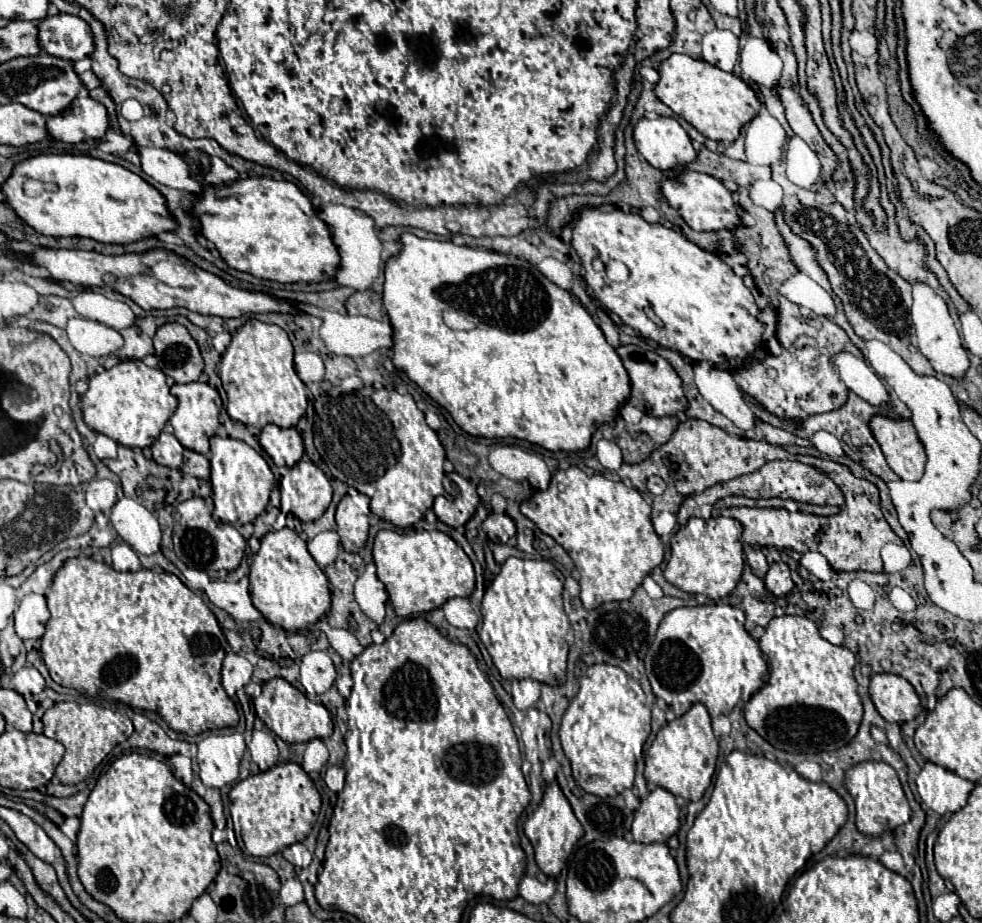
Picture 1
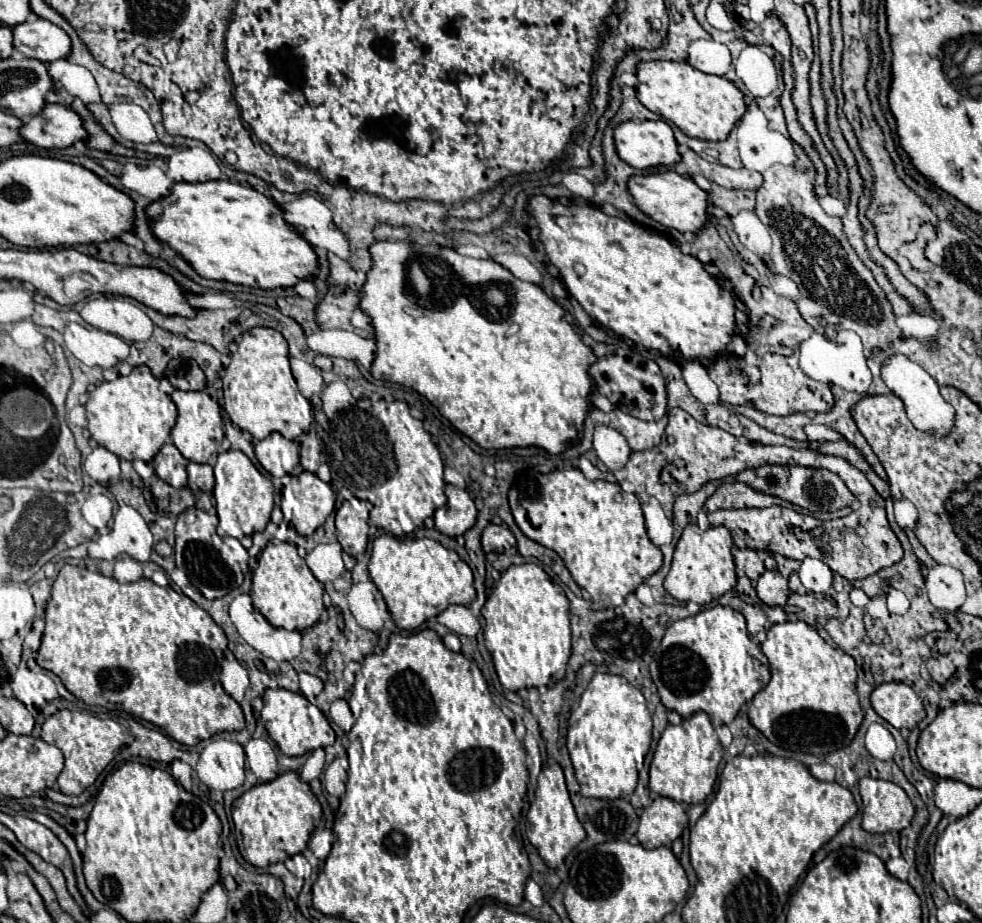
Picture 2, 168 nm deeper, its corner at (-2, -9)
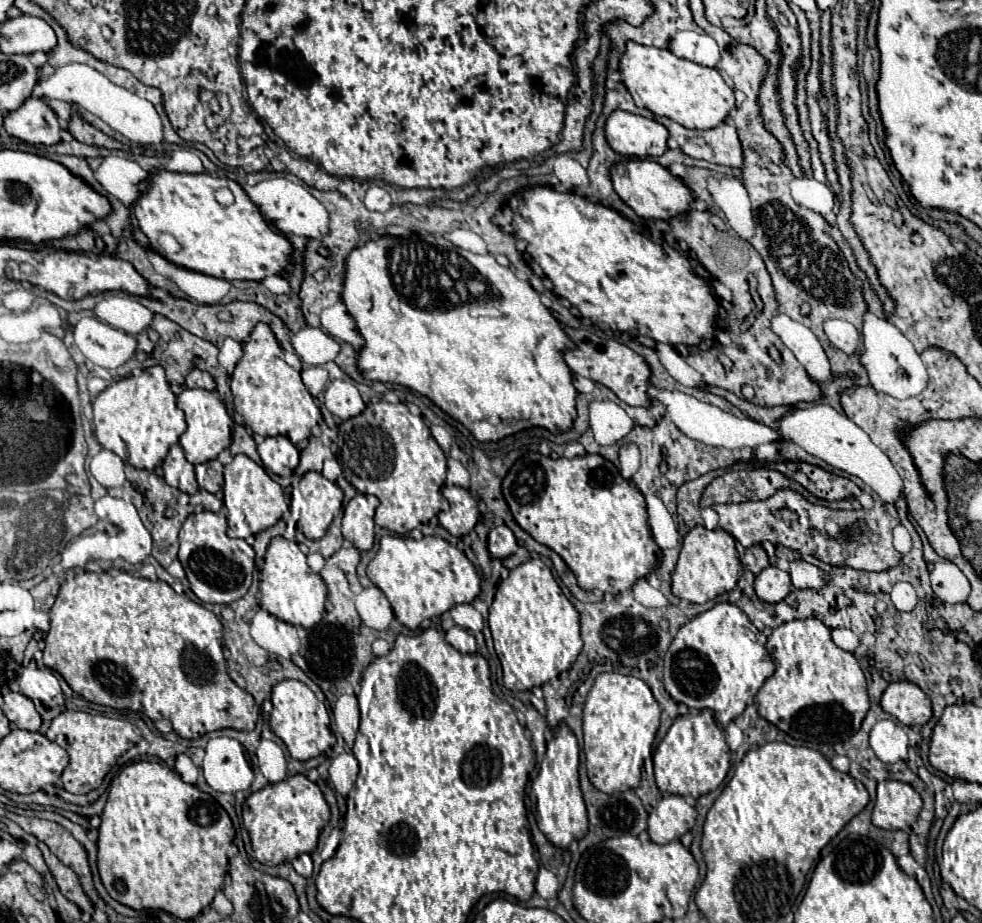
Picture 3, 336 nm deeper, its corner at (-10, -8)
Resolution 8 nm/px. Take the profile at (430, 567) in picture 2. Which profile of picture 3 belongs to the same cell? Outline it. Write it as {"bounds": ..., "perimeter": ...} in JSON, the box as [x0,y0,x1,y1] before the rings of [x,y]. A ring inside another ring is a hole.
{"bounds":[367,536,481,630],"perimeter":[[[383,536],[375,558],[367,566],[367,578],[383,590],[395,618],[411,630],[427,618],[441,616],[453,604],[473,602],[481,592],[475,566],[461,550],[437,536],[423,536],[421,540]]]}

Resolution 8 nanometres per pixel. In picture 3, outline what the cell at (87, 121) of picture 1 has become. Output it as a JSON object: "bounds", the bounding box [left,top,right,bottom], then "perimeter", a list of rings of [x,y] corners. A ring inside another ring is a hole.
{"bounds":[3,98,61,144],"perimeter":[[[29,98],[21,108],[7,112],[3,128],[29,144],[57,144],[61,140],[57,114],[39,98]]]}

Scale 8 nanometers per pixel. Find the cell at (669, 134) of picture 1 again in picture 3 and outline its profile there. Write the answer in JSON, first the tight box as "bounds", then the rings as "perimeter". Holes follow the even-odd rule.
{"bounds":[605,110,667,158],"perimeter":[[[615,110],[605,122],[607,144],[623,156],[649,158],[667,150],[667,128],[655,120]]]}

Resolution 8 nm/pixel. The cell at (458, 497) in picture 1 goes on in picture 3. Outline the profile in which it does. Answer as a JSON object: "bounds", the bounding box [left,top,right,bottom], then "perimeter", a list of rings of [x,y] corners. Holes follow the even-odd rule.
{"bounds":[439,486,479,536],"perimeter":[[[443,486],[443,496],[449,502],[447,512],[439,512],[439,524],[453,536],[465,536],[479,520],[477,500],[469,490],[459,486]]]}

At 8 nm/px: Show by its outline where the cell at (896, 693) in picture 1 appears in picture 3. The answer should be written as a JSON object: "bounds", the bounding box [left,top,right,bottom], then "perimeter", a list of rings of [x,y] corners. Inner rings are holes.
{"bounds":[881,682,931,726],"perimeter":[[[893,682],[881,698],[881,708],[905,726],[923,726],[931,718],[931,700],[913,682]]]}

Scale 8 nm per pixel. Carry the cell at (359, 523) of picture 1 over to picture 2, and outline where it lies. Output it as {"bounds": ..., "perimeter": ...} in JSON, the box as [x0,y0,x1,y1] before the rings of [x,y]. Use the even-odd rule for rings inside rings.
{"bounds":[337,497,373,557],"perimeter":[[[349,497],[337,511],[337,539],[345,553],[357,557],[365,553],[369,538],[369,511],[373,505],[367,500]]]}

